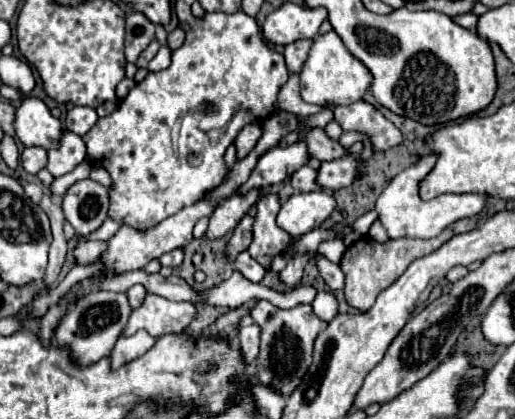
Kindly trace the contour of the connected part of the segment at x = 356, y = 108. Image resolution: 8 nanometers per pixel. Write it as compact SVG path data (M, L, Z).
M363 99L347 107L339 105L333 109L333 113L343 131L359 131L367 135L375 145L375 151L387 151L403 141L401 131L389 119L385 119L379 109Z

